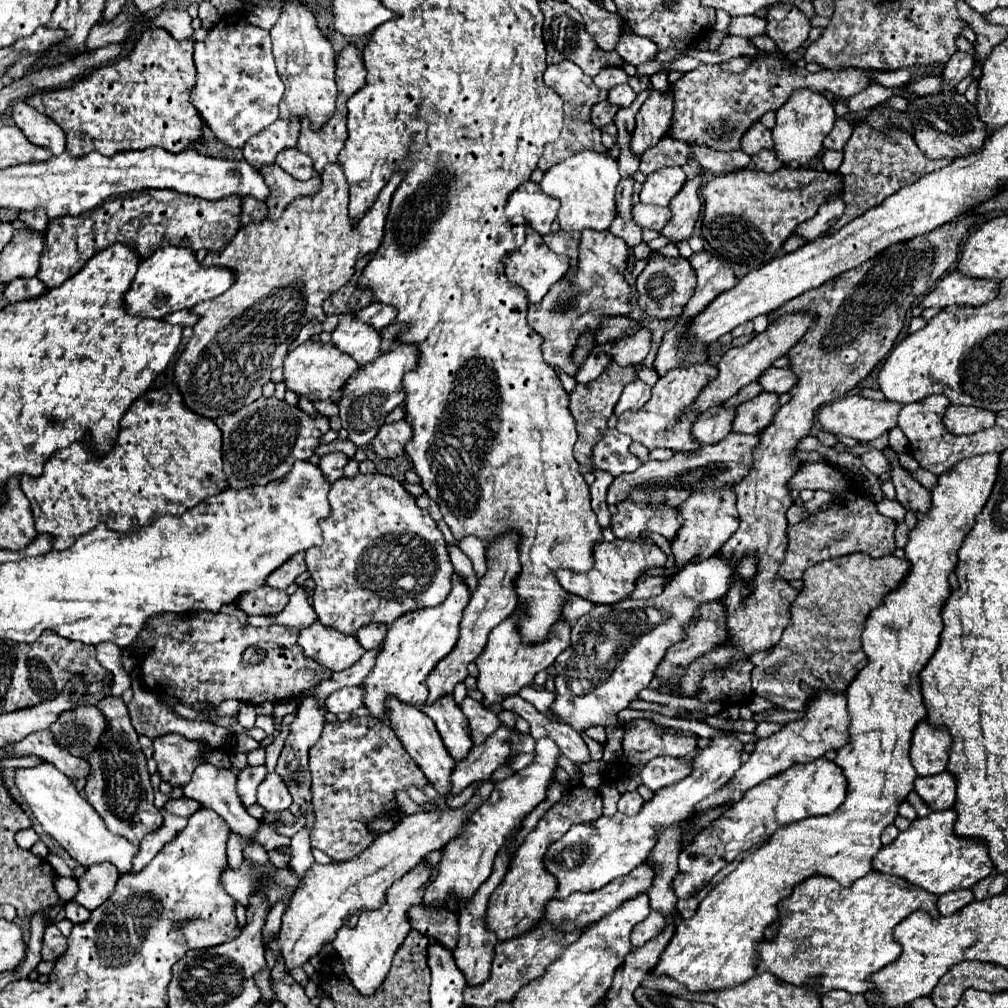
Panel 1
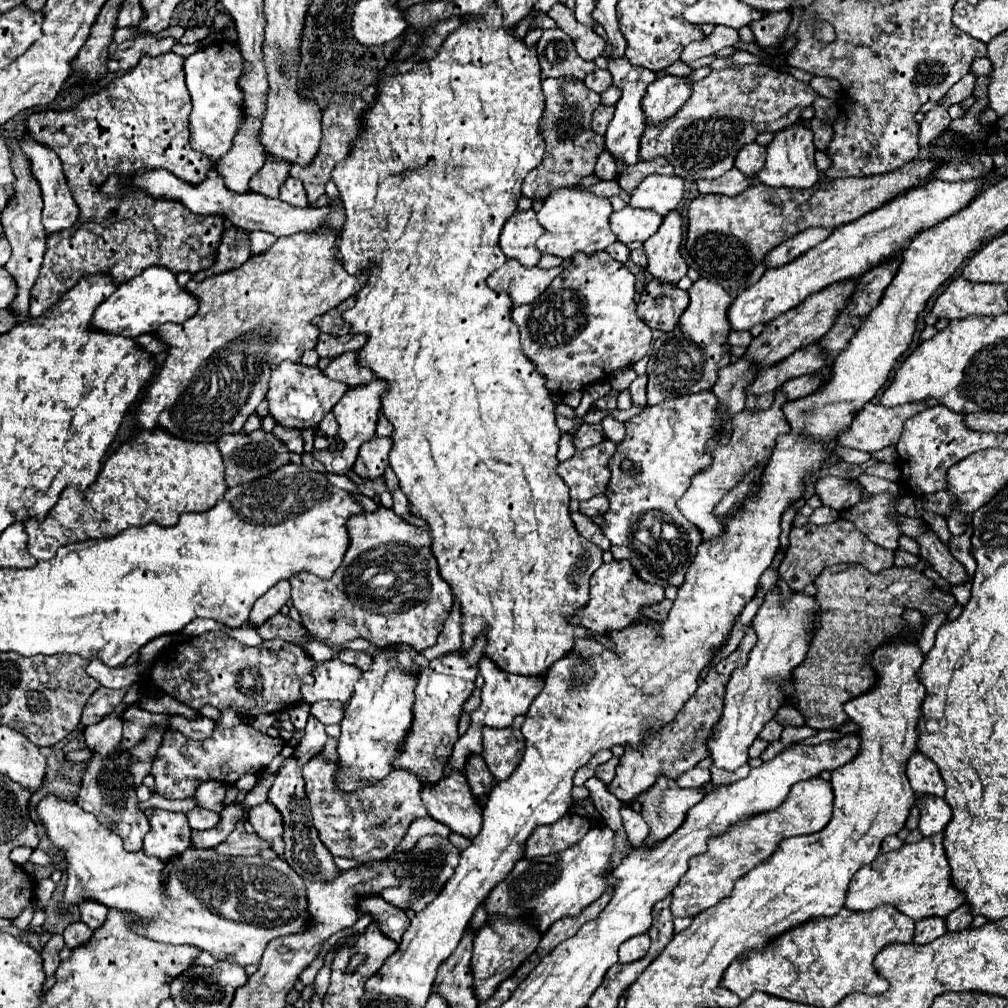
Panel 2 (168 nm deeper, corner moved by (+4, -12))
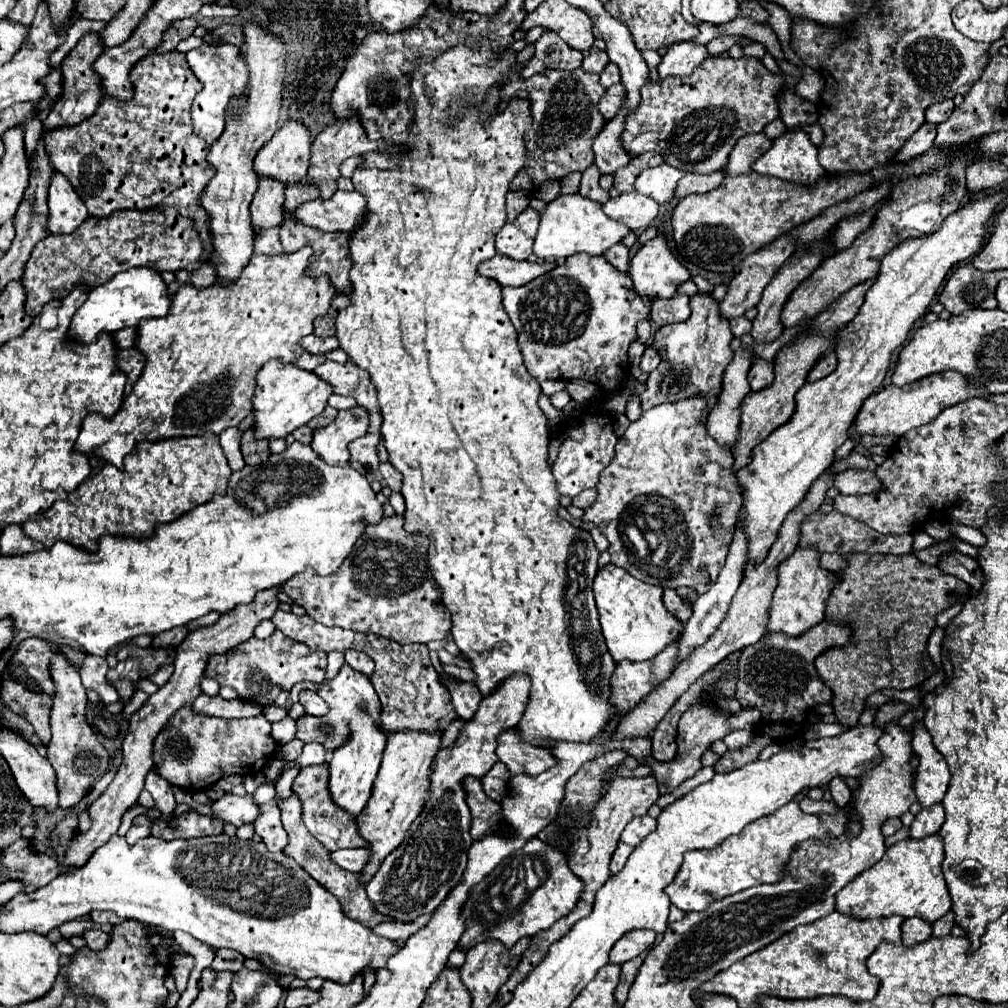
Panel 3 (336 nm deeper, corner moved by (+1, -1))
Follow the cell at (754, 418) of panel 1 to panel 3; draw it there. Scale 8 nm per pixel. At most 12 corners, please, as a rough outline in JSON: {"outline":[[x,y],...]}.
{"outline":[[758,358],[748,372],[754,392],[774,382],[774,364]]}

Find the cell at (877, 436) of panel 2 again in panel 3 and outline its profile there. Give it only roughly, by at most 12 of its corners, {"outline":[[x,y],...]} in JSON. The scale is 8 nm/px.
{"outline":[[962,374],[872,394],[854,430],[902,436],[972,396]]}

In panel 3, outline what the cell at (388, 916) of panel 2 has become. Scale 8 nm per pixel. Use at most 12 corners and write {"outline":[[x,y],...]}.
{"outline":[[292,792],[276,798],[290,836],[284,852],[374,928],[394,918],[370,902],[358,872],[340,868],[302,822]]}

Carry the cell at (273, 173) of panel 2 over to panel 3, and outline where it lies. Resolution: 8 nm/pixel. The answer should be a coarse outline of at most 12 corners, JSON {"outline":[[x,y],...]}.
{"outline":[[258,180],[250,206],[254,230],[282,224],[284,190]]}

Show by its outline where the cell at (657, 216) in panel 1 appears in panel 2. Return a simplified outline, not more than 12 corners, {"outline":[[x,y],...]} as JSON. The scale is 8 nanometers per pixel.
{"outline":[[623,207],[609,217],[621,243],[647,241],[663,217]]}

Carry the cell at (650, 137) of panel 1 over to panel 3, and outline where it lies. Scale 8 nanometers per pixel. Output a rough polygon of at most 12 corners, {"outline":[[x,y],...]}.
{"outline":[[678,42],[662,56],[656,80],[690,76],[706,46]]}

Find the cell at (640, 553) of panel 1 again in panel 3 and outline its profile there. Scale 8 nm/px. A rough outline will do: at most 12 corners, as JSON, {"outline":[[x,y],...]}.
{"outline":[[620,566],[594,578],[614,662],[650,660],[682,632],[660,586]]}

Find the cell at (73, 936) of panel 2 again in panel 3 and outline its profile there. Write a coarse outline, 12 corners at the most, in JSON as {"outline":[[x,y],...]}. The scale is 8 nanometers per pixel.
{"outline":[[100,928],[86,930],[84,940],[92,950],[102,950],[108,934]]}

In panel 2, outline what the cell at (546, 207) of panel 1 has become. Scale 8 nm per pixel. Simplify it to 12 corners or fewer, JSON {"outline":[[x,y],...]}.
{"outline":[[533,209],[515,213],[501,231],[507,259],[535,267],[543,229]]}

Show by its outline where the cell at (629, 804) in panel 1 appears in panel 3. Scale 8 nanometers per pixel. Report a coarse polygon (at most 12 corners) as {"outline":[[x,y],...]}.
{"outline":[[648,814],[636,816],[626,824],[622,840],[638,846],[656,828]]}

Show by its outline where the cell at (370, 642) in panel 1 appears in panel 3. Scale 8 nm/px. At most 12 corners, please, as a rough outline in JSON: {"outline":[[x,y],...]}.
{"outline":[[344,650],[346,664],[366,676],[374,672],[374,660],[362,650]]}

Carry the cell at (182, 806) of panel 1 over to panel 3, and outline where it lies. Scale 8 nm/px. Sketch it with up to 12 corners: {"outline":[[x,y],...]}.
{"outline":[[224,794],[212,802],[214,816],[242,826],[258,806],[246,796]]}

